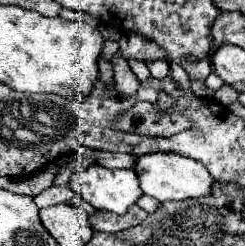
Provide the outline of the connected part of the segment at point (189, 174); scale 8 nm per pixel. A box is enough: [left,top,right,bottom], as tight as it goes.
[134,152,214,202]

